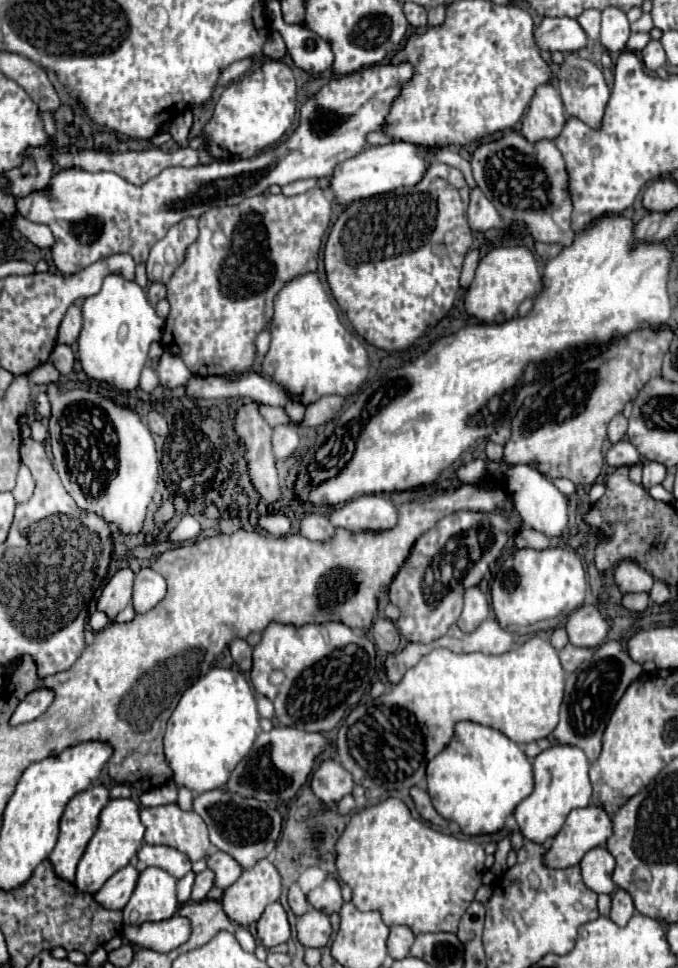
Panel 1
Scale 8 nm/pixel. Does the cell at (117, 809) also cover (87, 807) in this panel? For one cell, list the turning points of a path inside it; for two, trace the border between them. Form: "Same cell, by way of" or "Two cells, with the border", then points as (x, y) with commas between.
Two cells, with the border (79, 861), (88, 847), (88, 842), (90, 842), (94, 832), (96, 832), (100, 825), (102, 810), (104, 810), (111, 799)

